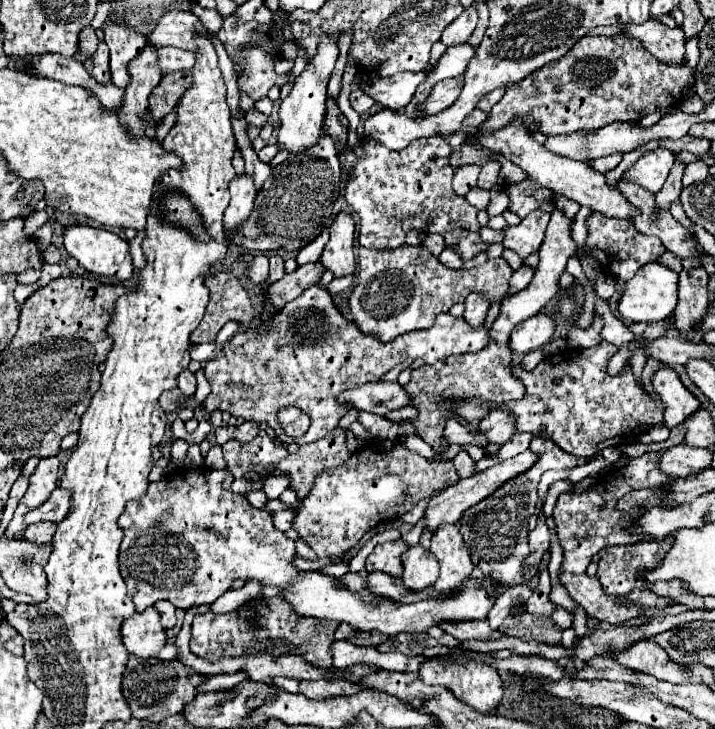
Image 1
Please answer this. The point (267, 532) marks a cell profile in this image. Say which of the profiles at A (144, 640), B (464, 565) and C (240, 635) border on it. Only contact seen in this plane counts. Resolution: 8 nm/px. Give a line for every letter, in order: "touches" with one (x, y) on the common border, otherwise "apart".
A: touches (144, 610)
B: touches (459, 585)
C: touches (305, 615)

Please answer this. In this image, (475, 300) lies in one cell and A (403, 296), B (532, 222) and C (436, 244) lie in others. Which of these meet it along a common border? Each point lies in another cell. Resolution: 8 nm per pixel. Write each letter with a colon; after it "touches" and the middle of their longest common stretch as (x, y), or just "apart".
A: touches (479, 294)
B: apart
C: apart

